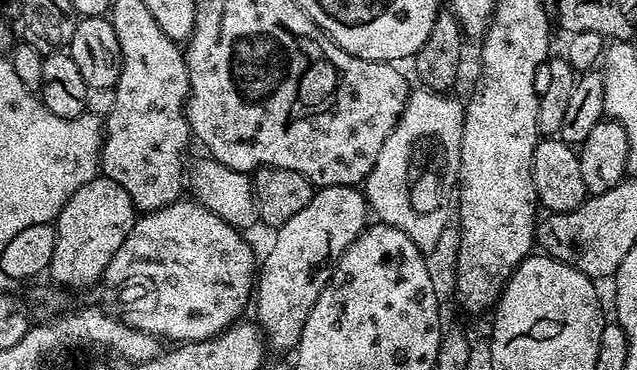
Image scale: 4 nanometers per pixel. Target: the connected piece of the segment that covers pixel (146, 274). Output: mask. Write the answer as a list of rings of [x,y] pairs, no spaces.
[[[178,201],[164,207],[159,211],[150,211],[142,214],[140,218],[134,222],[131,233],[127,233],[127,241],[123,241],[123,245],[119,245],[119,253],[115,253],[115,257],[111,257],[111,265],[107,265],[103,276],[104,286],[109,287],[125,287],[125,291],[129,295],[133,295],[125,303],[125,312],[123,318],[135,329],[146,331],[149,335],[156,335],[173,339],[169,341],[180,341],[181,343],[197,343],[201,339],[210,339],[215,337],[221,331],[225,331],[228,327],[232,327],[234,323],[242,318],[241,315],[245,311],[245,306],[250,306],[251,296],[255,291],[255,261],[253,265],[253,251],[249,248],[249,243],[244,239],[242,232],[238,228],[233,227],[227,221],[223,221],[219,217],[215,217],[215,213],[211,213],[206,207],[201,206],[196,201]]]

